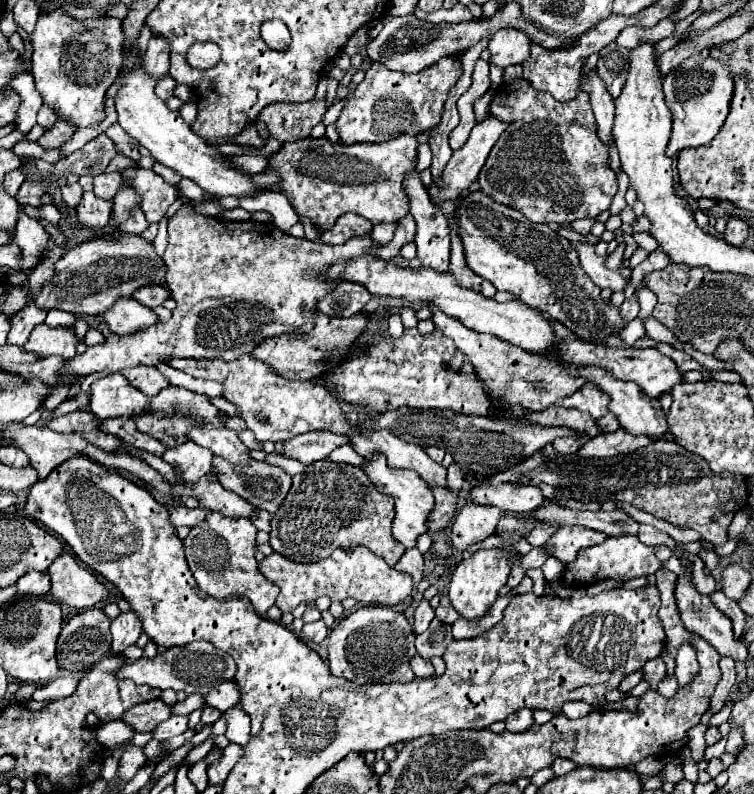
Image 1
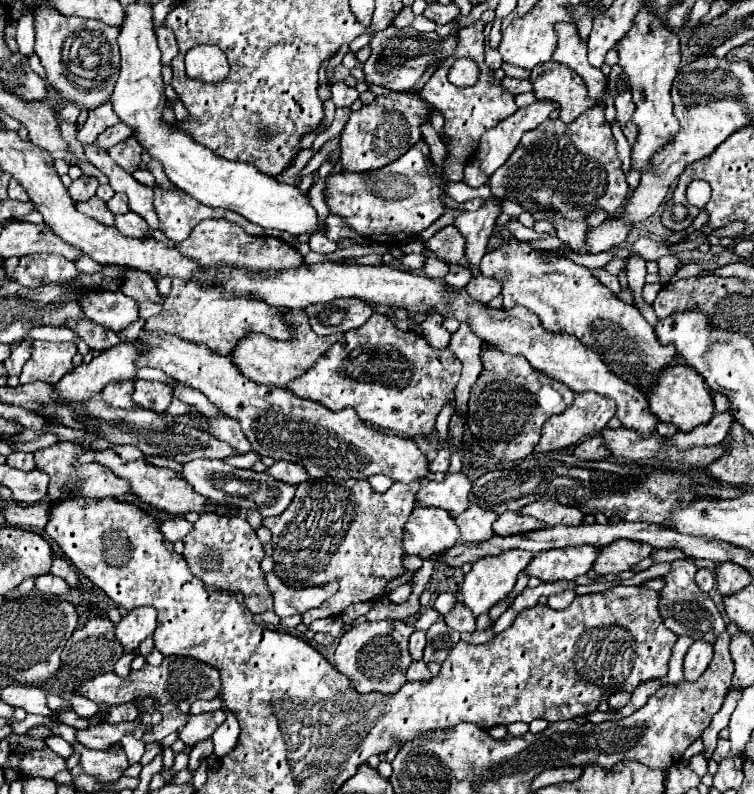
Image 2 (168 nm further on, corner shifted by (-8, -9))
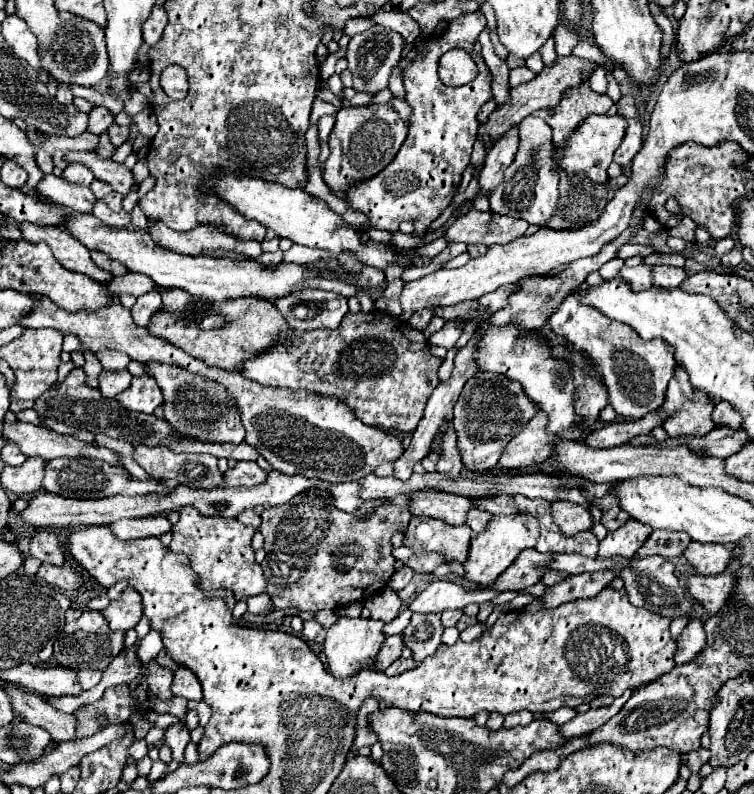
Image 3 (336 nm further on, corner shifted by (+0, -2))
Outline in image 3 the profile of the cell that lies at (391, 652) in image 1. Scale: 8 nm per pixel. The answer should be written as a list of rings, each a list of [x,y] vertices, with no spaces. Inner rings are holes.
[[[340,617],[328,631],[326,631],[326,641],[324,641],[324,653],[328,659],[328,669],[334,677],[352,677],[354,673],[362,671],[362,669],[370,669],[374,663],[376,653],[380,651],[382,643],[384,643],[384,635],[382,635],[382,621],[376,619],[348,619],[348,617]]]

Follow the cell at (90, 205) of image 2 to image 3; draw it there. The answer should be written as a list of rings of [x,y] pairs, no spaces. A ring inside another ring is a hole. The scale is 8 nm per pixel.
[[[52,173],[44,175],[34,191],[58,205],[64,205],[64,207],[76,211],[76,213],[90,213],[94,207],[94,201],[96,201],[90,187],[72,185],[64,177],[56,177]]]

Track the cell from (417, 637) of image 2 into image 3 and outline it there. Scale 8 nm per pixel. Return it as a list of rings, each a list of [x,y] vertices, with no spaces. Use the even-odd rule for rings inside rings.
[[[392,635],[386,639],[386,643],[382,643],[380,647],[382,651],[378,651],[376,657],[376,671],[384,671],[392,661],[396,661],[402,653],[402,635]]]

